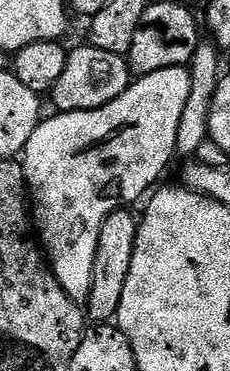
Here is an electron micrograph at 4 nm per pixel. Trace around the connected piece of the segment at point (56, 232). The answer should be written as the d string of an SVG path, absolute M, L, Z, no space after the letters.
M186 67L159 68L159 72L142 74L130 81L126 90L111 100L111 104L103 104L103 108L87 112L54 113L54 118L46 117L37 125L35 132L31 132L31 140L27 140L23 155L31 222L34 227L37 225L36 237L49 269L73 302L85 304L89 301L95 248L99 248L103 220L117 210L132 207L132 202L139 201L141 197L144 199L151 188L162 181L161 173L168 168L169 161L174 160L179 120L190 91L191 76Z

